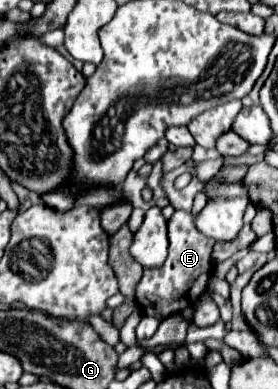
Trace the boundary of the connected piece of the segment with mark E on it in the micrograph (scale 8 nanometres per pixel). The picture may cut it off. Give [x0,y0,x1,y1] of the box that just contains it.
[137,210,215,320]

